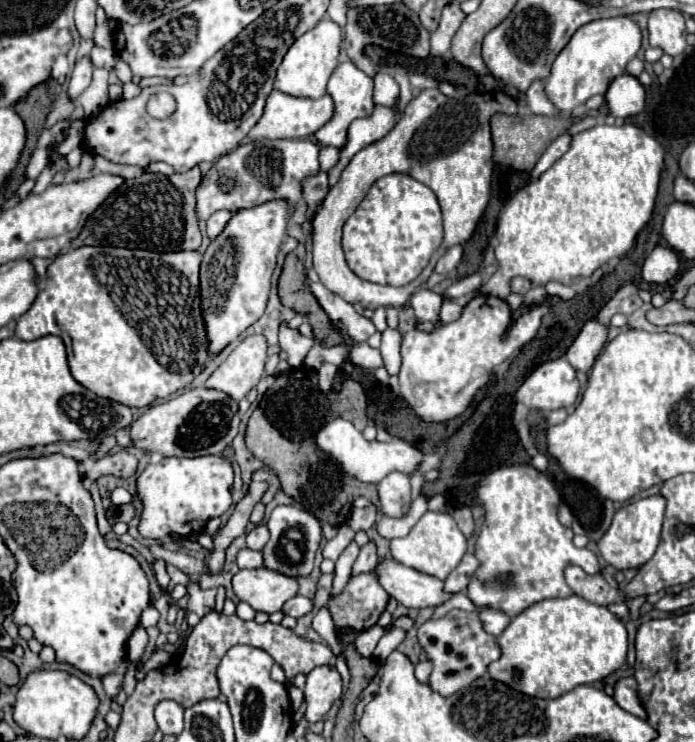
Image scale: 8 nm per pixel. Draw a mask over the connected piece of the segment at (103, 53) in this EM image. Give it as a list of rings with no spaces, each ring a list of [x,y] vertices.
[[[93,46],[93,50],[91,50],[89,56],[91,56],[93,66],[107,68],[107,70],[113,70],[115,64],[117,64],[117,60],[119,60],[119,56],[115,54],[113,48],[101,48],[101,46]]]

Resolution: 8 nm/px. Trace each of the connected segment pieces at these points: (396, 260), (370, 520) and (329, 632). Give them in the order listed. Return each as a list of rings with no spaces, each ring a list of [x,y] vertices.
[[[405,174],[377,180],[343,228],[343,252],[349,268],[363,280],[389,286],[405,286],[415,280],[441,240],[441,208],[433,190]]]
[[[369,506],[369,508],[353,508],[351,516],[349,516],[349,526],[359,532],[367,532],[371,526],[375,524],[375,506]]]
[[[319,610],[315,616],[313,616],[313,630],[329,644],[329,648],[339,654],[345,646],[341,642],[337,642],[337,634],[335,634],[335,624],[333,624],[333,618],[329,614],[329,610]]]

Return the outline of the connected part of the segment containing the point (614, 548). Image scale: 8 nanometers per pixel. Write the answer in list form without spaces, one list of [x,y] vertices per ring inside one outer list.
[[[657,494],[657,496],[649,496],[649,498],[643,498],[643,500],[631,502],[627,506],[623,506],[621,510],[617,510],[611,528],[599,540],[601,556],[611,566],[615,566],[619,570],[643,566],[655,554],[655,548],[659,544],[661,524],[663,524],[663,518],[665,518],[665,506],[667,506],[665,498],[661,494]]]

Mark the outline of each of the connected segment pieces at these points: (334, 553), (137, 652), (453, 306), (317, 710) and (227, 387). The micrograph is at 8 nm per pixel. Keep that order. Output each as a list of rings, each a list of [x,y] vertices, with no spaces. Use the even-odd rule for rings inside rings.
[[[347,524],[339,526],[339,534],[333,540],[325,542],[325,546],[323,546],[323,558],[329,558],[329,560],[335,562],[339,558],[339,554],[353,542],[353,538],[355,538],[355,532]]]
[[[137,626],[135,632],[131,634],[129,642],[127,642],[127,658],[131,662],[139,662],[141,656],[143,656],[143,652],[145,652],[145,648],[147,648],[147,642],[149,642],[149,636],[147,636],[145,628]]]
[[[445,300],[443,302],[443,306],[441,306],[441,314],[439,314],[439,324],[443,322],[451,322],[451,320],[455,320],[455,318],[459,318],[459,314],[461,314],[461,306],[457,304],[457,302],[453,302],[453,300]]]
[[[317,666],[307,674],[305,684],[305,718],[309,724],[323,720],[323,716],[331,710],[333,702],[343,694],[341,674],[333,666]]]
[[[263,334],[247,336],[209,376],[205,386],[221,390],[235,400],[241,400],[263,378],[265,362],[267,338]]]

